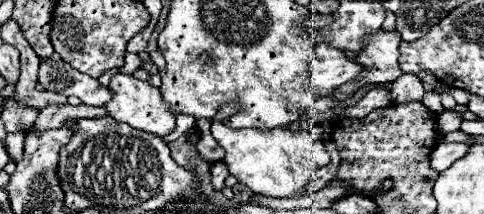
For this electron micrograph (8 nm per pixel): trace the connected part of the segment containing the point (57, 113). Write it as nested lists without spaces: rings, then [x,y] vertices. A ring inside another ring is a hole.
[[[47,104],[35,122],[35,128],[39,130],[49,130],[49,128],[59,128],[65,122],[73,118],[105,118],[109,116],[105,108],[93,108],[93,106],[71,106],[71,104]]]

